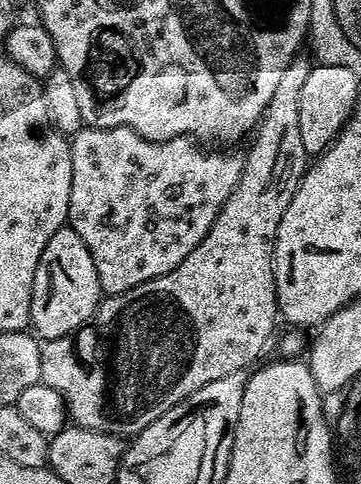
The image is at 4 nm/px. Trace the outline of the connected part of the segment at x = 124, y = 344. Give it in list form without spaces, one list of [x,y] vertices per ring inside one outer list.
[[[303,56],[292,58],[289,68],[285,68],[285,73],[282,74],[281,81],[278,82],[277,89],[273,91],[273,96],[269,99],[269,104],[250,139],[250,142],[252,141],[251,147],[248,148],[247,154],[245,153],[243,158],[243,171],[239,177],[239,183],[233,188],[231,197],[225,200],[217,220],[213,220],[205,240],[201,240],[201,244],[197,244],[197,248],[193,248],[193,252],[189,252],[189,256],[185,256],[185,260],[181,260],[181,264],[177,264],[177,268],[173,268],[173,272],[169,272],[165,276],[157,276],[132,290],[104,297],[100,301],[99,307],[95,309],[91,321],[83,329],[76,330],[74,334],[64,338],[46,339],[40,345],[41,381],[49,388],[61,392],[61,396],[67,402],[67,413],[70,421],[74,425],[86,430],[96,430],[120,436],[140,434],[145,427],[153,424],[153,420],[157,420],[165,411],[173,408],[181,400],[193,396],[193,392],[205,388],[205,384],[213,384],[213,380],[221,380],[221,376],[229,376],[238,370],[246,371],[247,365],[258,358],[259,353],[263,350],[263,345],[270,340],[271,333],[275,330],[275,318],[277,322],[280,317],[279,301],[275,291],[275,237],[277,236],[277,228],[281,224],[281,216],[285,216],[285,208],[289,208],[289,200],[293,200],[309,165],[309,155],[305,152],[305,144],[301,144],[301,123],[299,123],[297,113],[301,101],[301,87],[305,84],[312,67],[312,63],[306,57],[304,58]]]

